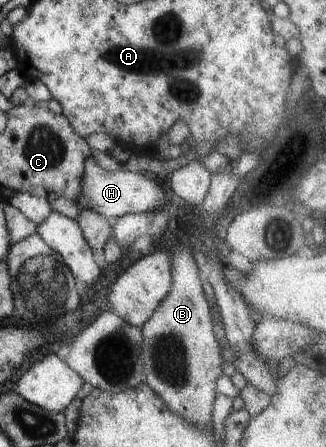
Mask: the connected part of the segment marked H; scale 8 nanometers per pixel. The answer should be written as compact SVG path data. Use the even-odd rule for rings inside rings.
M92 157L85 158L83 173L80 176L79 192L76 197L80 209L92 210L111 221L126 213L142 213L142 211L162 209L168 201L162 187L158 183L150 181L148 177L143 177L142 174L132 171L106 171L106 169L98 167Z

